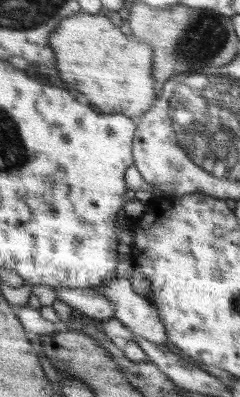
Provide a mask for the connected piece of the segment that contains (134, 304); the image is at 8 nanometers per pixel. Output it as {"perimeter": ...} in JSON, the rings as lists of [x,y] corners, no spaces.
{"perimeter":[[[126,278],[100,284],[96,292],[114,303],[114,317],[130,332],[152,341],[158,348],[166,347],[166,327],[158,315],[158,309],[147,297],[138,295]]]}

